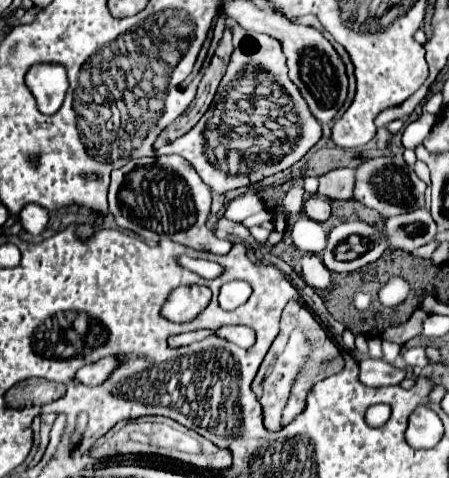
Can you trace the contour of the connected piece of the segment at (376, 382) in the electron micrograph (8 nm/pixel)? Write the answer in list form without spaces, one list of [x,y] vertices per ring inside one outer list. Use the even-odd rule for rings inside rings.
[[[363,359],[359,363],[361,383],[367,387],[383,387],[383,385],[399,385],[405,377],[405,369],[395,369],[383,359]]]

